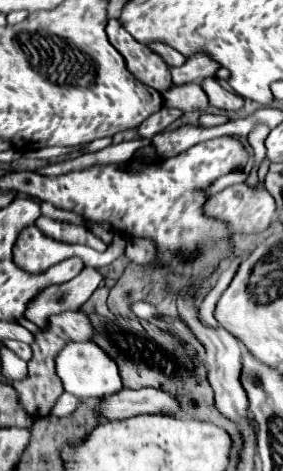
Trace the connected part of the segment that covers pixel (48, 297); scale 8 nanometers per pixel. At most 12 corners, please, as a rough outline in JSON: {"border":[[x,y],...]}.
{"border":[[85,267],[27,303],[25,319],[45,327],[51,315],[77,311],[103,275]]}

